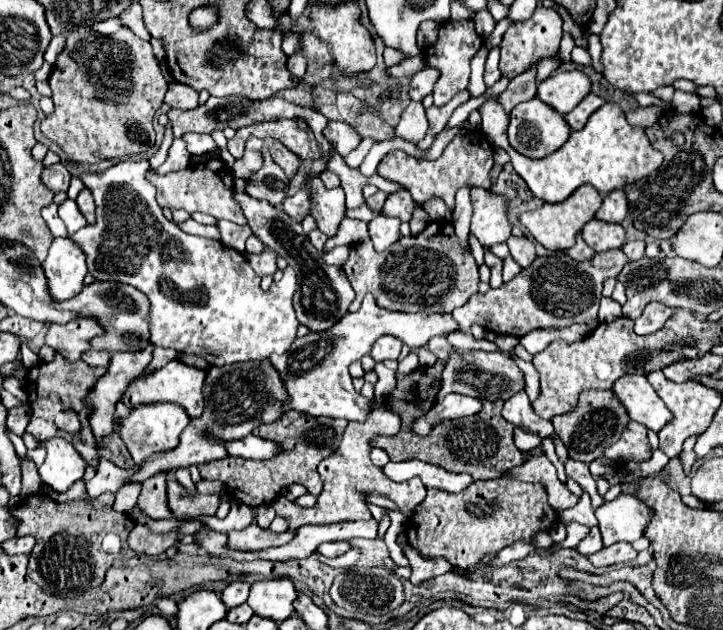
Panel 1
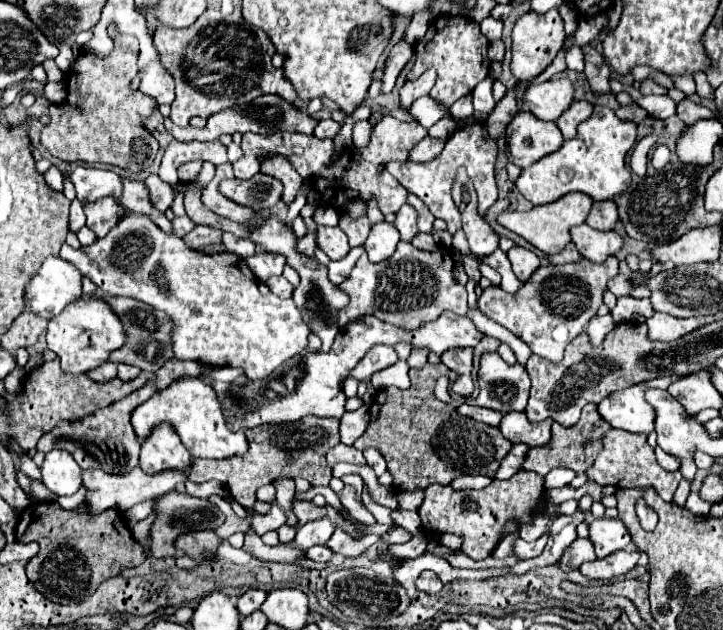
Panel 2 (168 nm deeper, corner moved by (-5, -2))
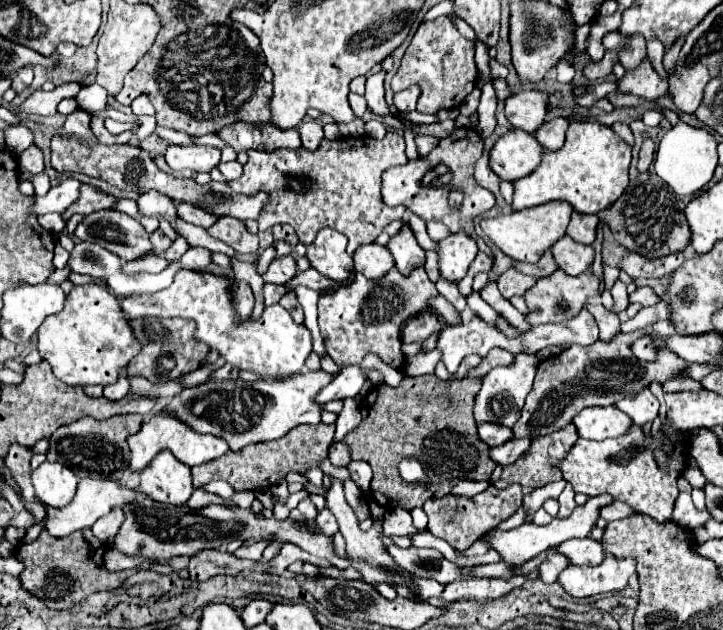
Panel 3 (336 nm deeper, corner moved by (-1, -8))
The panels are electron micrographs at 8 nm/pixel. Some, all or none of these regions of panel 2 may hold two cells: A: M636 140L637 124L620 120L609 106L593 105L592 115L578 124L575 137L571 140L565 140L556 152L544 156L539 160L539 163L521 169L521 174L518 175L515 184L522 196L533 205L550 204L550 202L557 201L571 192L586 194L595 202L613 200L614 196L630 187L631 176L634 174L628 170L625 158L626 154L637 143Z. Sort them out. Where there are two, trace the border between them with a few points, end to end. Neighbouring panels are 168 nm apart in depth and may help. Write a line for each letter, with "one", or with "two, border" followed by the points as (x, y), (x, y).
A: one

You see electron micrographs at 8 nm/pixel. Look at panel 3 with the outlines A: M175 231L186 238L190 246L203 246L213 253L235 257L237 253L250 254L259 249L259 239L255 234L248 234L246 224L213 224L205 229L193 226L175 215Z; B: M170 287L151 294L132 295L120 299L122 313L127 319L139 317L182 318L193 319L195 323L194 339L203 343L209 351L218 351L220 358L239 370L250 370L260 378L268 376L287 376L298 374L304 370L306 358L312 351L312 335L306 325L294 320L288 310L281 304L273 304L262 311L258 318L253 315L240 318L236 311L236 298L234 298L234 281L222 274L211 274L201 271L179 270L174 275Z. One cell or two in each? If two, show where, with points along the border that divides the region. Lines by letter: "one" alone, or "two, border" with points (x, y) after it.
A: two, border (207, 229), (206, 231), (210, 235), (224, 241), (237, 252)
B: one

